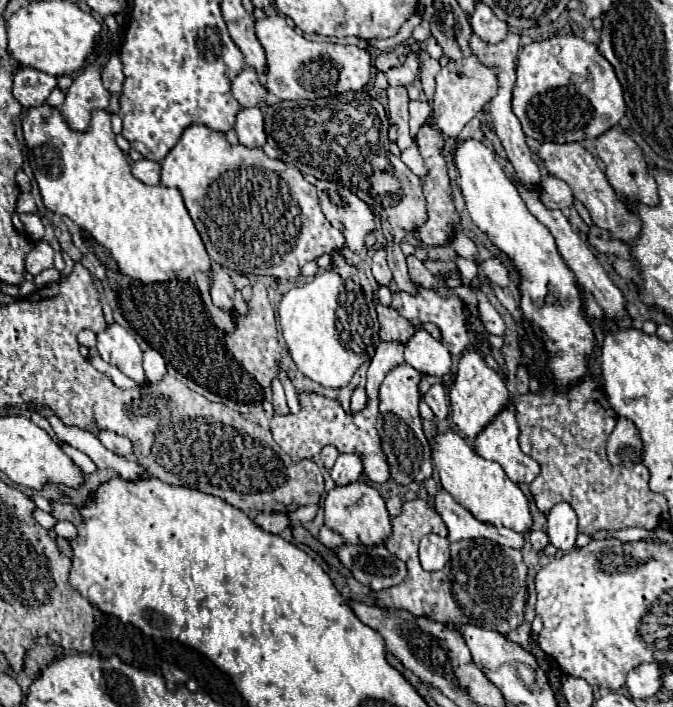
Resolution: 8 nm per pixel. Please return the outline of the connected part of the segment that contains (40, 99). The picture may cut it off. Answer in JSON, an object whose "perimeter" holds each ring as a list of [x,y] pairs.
{"perimeter":[[[18,68],[18,72],[14,74],[14,86],[12,86],[12,96],[24,106],[24,108],[32,108],[32,106],[40,106],[46,102],[46,98],[50,96],[52,88],[56,86],[56,76],[50,74],[40,74],[34,68]]]}

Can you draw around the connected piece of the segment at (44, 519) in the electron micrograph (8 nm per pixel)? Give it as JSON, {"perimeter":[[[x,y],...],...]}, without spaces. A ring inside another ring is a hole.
{"perimeter":[[[36,508],[32,516],[34,516],[34,520],[36,520],[36,522],[38,522],[42,528],[46,528],[46,530],[50,530],[50,532],[52,532],[52,528],[54,528],[56,520],[54,520],[54,518],[52,518],[48,512],[44,512],[44,510]]]}

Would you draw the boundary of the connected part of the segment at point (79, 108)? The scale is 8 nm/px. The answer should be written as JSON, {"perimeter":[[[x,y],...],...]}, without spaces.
{"perimeter":[[[92,62],[74,78],[72,86],[66,92],[66,100],[60,106],[60,112],[72,128],[84,130],[88,128],[90,112],[94,108],[106,110],[110,98],[112,94],[102,84],[102,68]]]}

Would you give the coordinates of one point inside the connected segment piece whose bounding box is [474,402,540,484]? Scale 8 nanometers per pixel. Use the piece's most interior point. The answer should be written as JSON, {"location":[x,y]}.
{"location":[498,442]}

